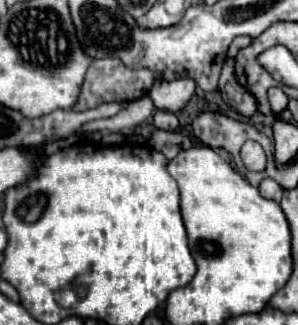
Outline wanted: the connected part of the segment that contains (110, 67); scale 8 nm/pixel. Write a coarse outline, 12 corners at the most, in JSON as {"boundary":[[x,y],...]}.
{"boundary":[[118,58],[92,60],[72,110],[132,102],[154,74]]}

